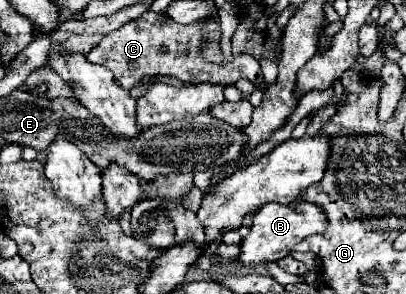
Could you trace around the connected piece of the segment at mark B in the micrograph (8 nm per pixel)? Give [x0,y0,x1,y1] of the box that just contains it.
[237,203,329,265]

